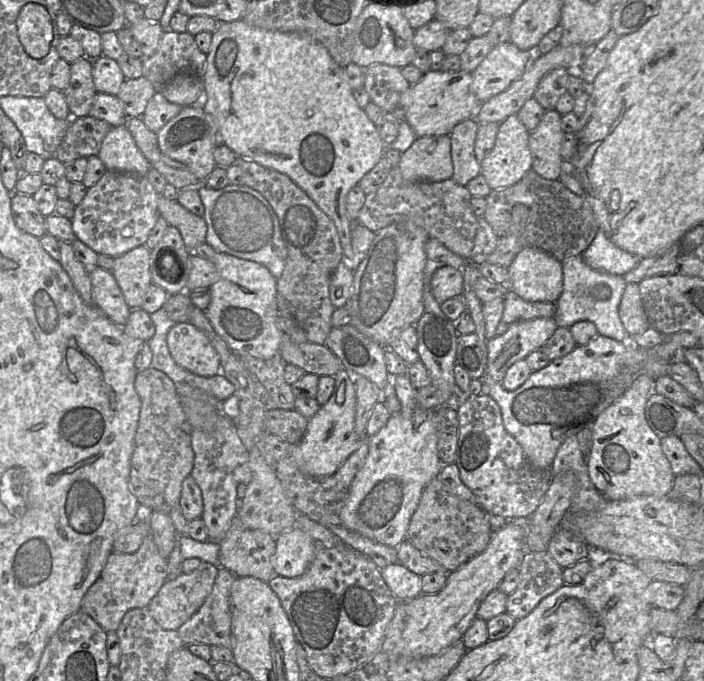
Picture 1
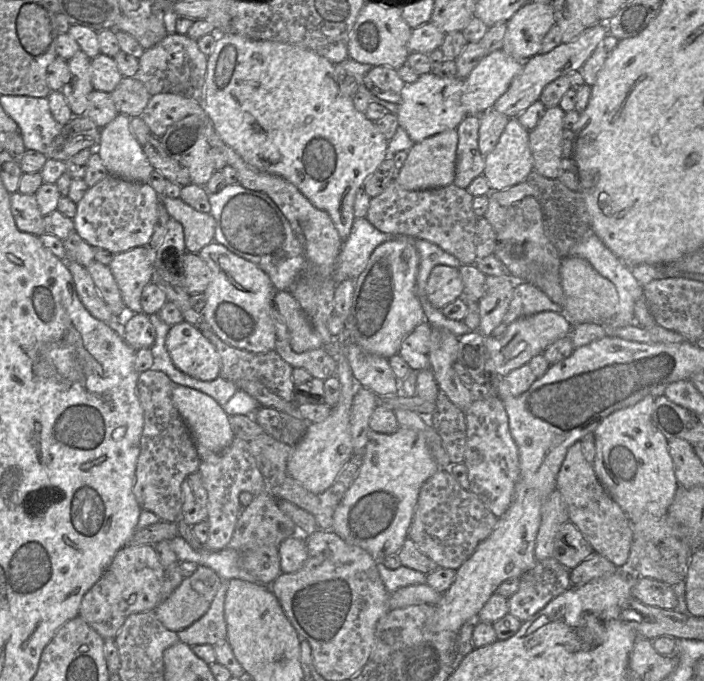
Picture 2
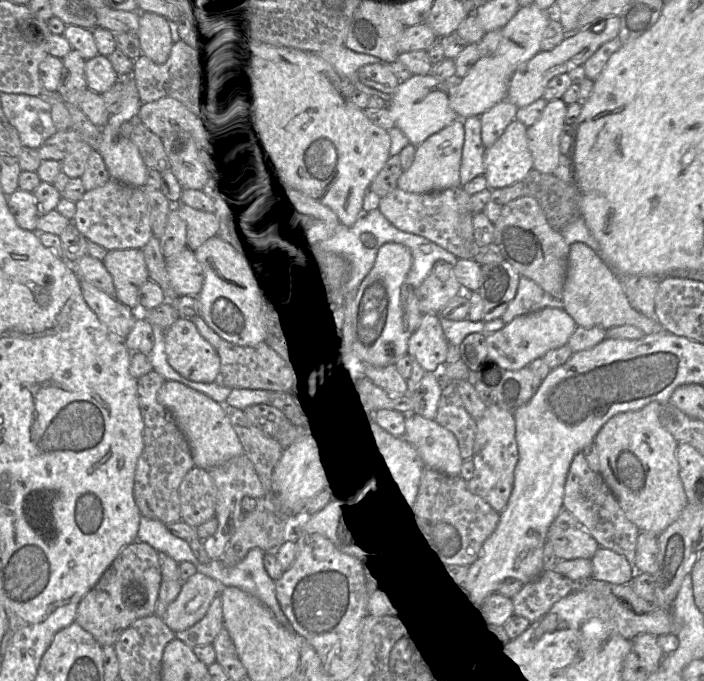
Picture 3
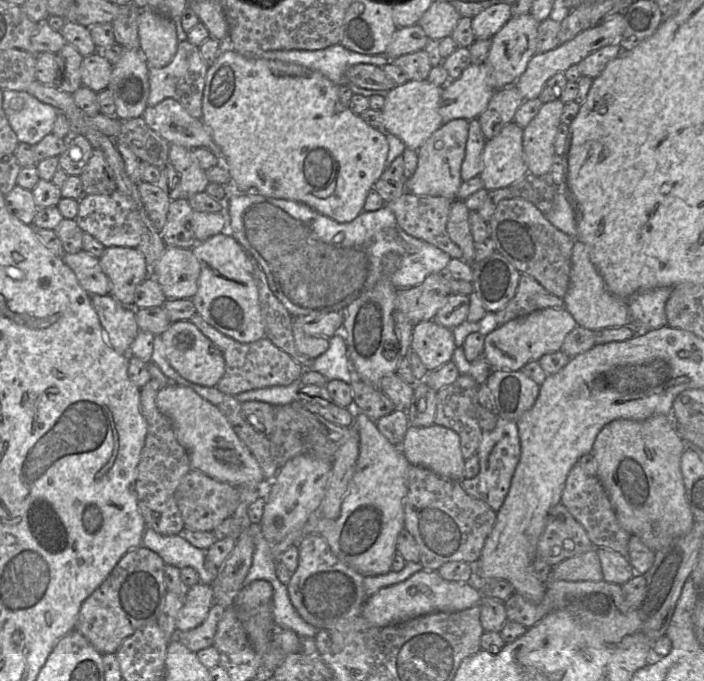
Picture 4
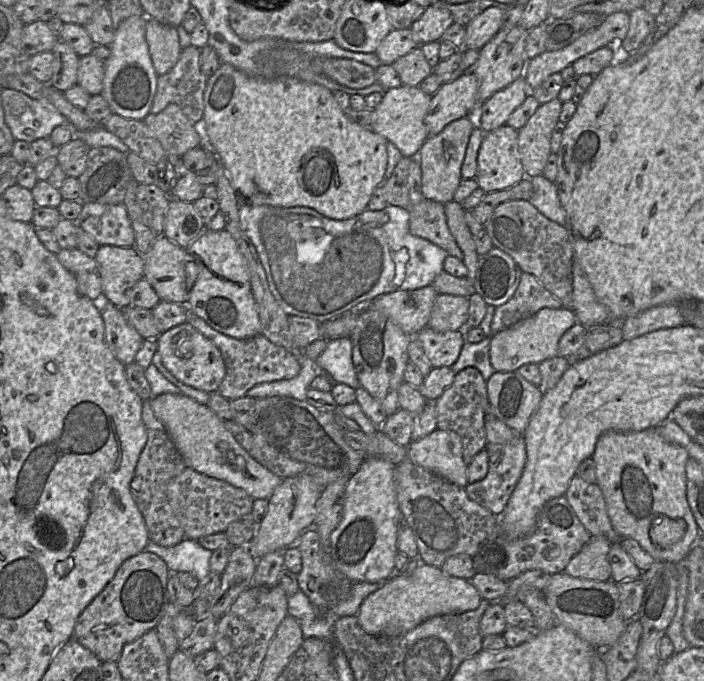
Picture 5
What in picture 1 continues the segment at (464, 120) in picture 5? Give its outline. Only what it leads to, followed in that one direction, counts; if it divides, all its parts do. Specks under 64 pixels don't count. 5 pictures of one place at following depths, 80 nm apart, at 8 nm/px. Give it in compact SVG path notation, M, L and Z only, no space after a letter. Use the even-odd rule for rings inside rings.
M449 135L417 138L401 155L398 165L410 182L440 182L453 177Z

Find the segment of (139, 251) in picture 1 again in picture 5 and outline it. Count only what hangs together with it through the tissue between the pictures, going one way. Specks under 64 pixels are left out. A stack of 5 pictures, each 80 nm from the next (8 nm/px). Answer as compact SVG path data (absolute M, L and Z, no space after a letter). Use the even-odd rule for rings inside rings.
M100 245L94 259L102 282L102 301L127 307L129 290L144 276L142 255L134 246Z

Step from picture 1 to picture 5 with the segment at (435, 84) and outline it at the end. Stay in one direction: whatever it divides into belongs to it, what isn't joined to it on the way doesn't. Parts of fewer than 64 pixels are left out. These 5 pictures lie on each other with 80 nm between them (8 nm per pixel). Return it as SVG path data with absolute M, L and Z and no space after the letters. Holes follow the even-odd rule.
M401 85L383 92L383 99L375 109L375 122L372 130L392 142L402 156L418 158L419 151L429 138L425 117L430 105L431 96L424 93L418 86Z

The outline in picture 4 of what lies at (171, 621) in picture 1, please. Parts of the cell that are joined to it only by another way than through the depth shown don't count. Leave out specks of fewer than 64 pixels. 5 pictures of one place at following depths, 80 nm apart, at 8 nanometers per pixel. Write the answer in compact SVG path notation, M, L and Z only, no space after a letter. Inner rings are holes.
M199 582L189 587L176 619L176 629L186 631L200 625L207 617L214 603L211 584Z

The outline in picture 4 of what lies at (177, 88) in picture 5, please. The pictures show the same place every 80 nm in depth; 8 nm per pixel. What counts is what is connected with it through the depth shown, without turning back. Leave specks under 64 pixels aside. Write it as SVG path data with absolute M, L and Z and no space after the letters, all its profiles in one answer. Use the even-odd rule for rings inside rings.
M188 40L178 43L177 52L172 61L162 67L148 67L149 96L147 105L155 106L166 98L178 101L193 117L202 118L202 96L205 87L208 66L203 60L199 47Z

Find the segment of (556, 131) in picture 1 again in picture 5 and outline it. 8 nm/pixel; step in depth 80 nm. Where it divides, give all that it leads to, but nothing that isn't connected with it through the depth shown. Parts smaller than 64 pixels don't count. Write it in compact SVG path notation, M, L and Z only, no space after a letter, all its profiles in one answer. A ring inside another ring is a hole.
M557 97L540 104L526 124L518 129L518 151L525 176L532 178L543 173L551 153L551 135L560 121L563 102Z

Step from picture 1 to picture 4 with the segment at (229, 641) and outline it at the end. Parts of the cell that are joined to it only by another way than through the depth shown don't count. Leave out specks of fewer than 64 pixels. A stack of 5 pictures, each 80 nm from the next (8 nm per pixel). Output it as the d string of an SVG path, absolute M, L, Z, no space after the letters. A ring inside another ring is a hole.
M213 603L206 619L200 625L186 631L176 632L176 639L195 653L213 645L218 624L224 611L224 606Z

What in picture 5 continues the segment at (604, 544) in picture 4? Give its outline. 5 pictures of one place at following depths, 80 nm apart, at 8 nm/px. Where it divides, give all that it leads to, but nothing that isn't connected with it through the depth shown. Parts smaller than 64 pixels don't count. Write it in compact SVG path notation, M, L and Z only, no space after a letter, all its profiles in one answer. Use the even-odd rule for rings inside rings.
M576 474L565 497L592 536L604 536L612 544L621 541L622 538L612 525L605 497L597 483L589 483Z

